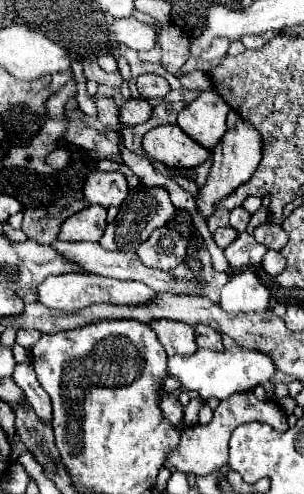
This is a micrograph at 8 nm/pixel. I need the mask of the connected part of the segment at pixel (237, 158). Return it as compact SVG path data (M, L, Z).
M237 117L235 125L225 131L221 141L213 149L213 165L209 169L207 183L199 189L199 195L195 197L197 209L201 211L201 215L205 219L215 211L215 205L221 199L225 199L229 193L233 193L233 189L237 189L241 183L251 179L251 175L255 173L255 169L257 169L257 165L261 161L261 151L263 151L261 133L249 121L245 121L243 117Z

